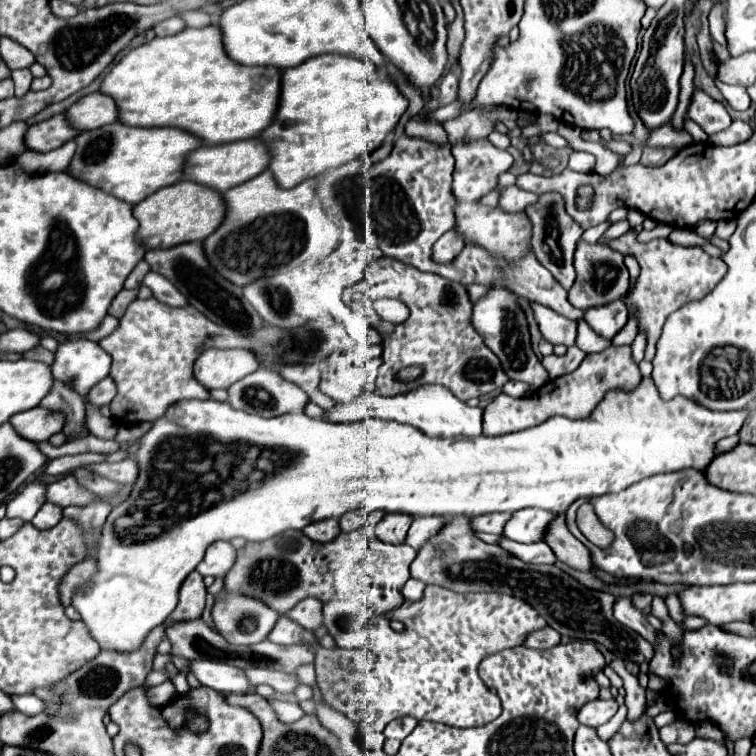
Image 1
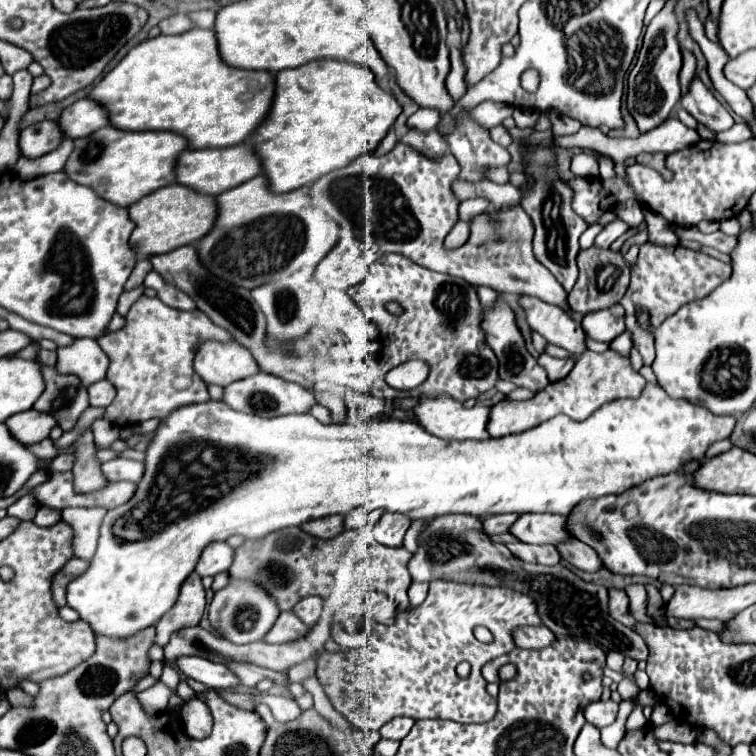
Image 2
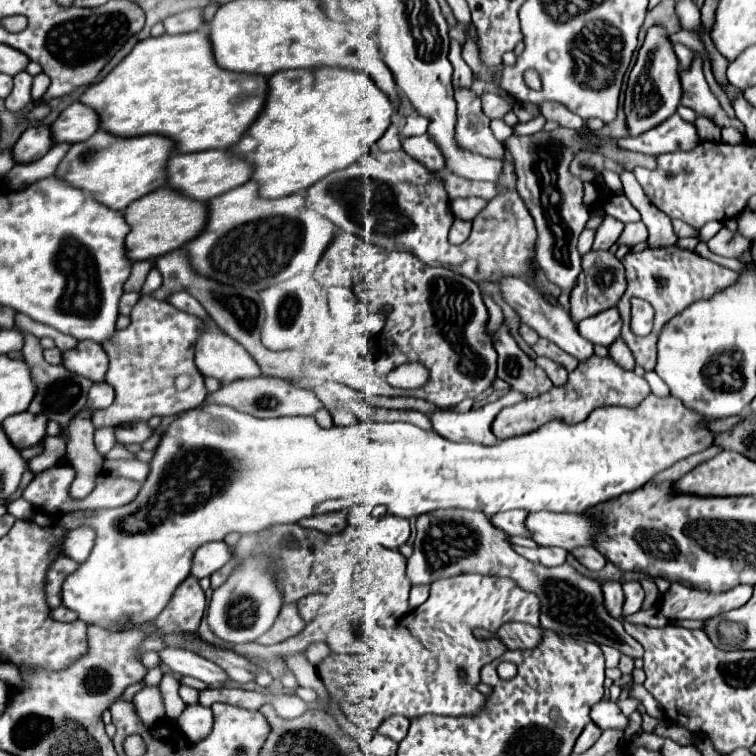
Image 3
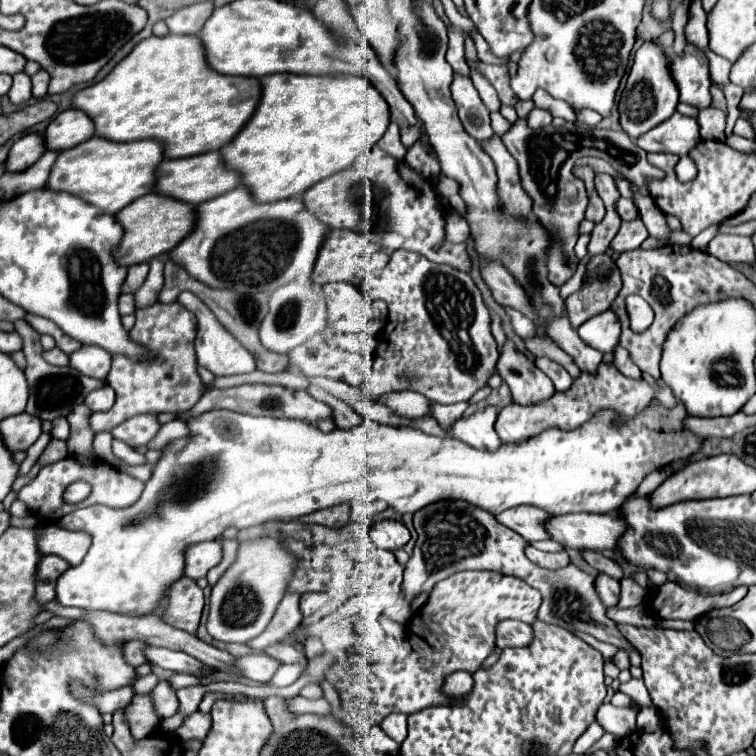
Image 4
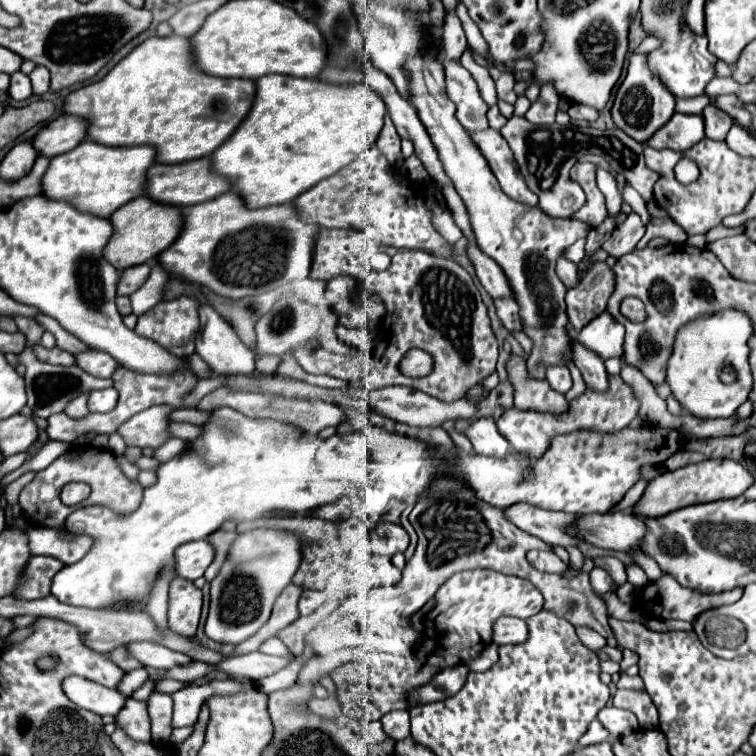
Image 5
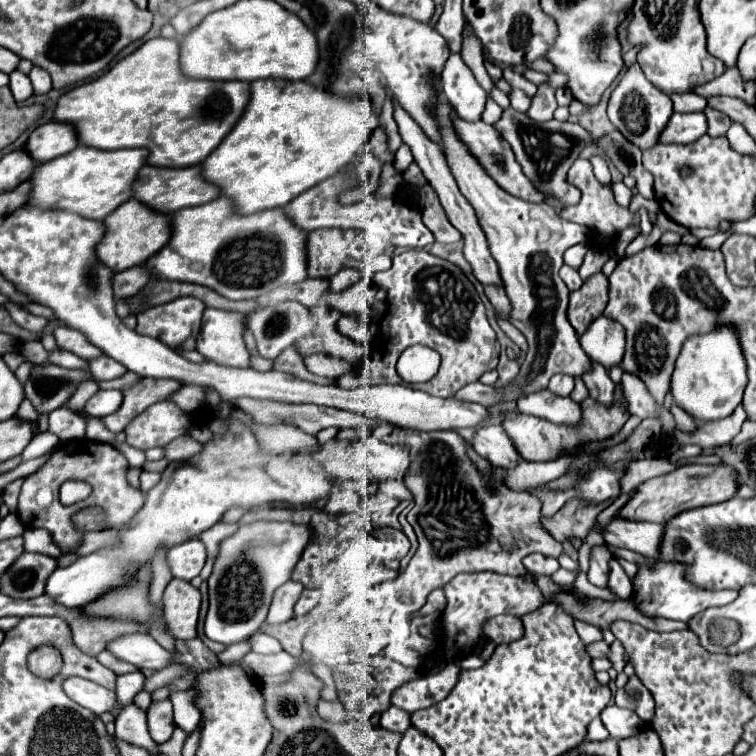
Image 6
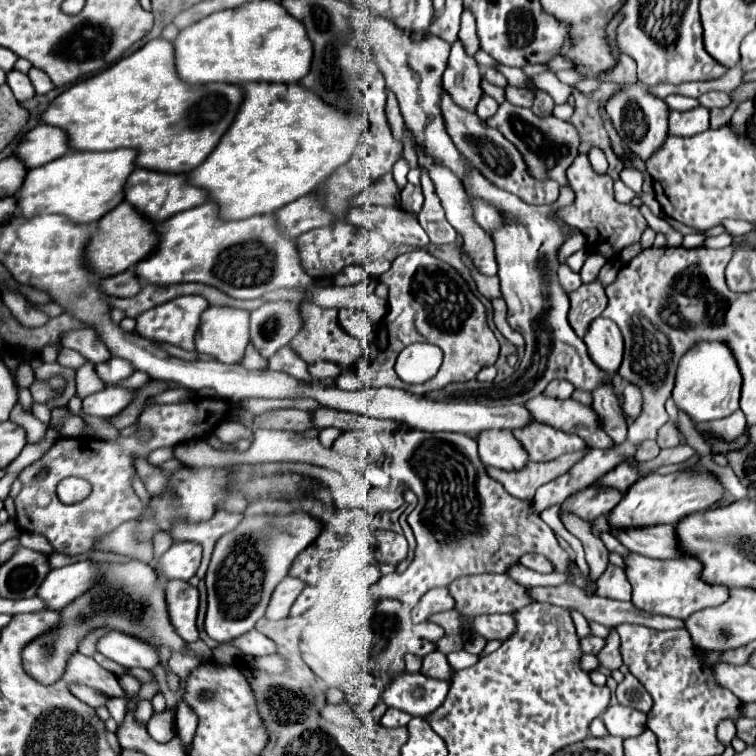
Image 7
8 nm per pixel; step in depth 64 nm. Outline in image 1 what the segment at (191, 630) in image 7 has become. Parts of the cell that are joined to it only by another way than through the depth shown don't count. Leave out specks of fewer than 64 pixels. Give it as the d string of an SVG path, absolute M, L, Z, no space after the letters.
M194 570L184 580L184 584L180 588L178 606L164 622L164 628L168 628L170 624L176 624L176 622L188 622L188 620L200 618L202 610L204 610L204 598L206 598L206 586L202 582L202 576Z

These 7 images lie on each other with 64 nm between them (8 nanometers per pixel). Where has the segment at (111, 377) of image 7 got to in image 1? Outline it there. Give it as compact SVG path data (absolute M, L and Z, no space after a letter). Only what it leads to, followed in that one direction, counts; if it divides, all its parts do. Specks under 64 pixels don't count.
M76 338L60 344L52 364L54 378L72 384L72 388L76 388L82 396L86 396L96 382L104 380L108 372L110 356L98 342L88 338Z

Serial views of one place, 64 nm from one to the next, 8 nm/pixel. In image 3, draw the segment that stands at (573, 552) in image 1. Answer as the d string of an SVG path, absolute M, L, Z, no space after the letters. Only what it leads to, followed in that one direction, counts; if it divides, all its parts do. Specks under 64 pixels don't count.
M576 548L572 552L590 570L602 570L606 566L606 562L608 562L596 548Z

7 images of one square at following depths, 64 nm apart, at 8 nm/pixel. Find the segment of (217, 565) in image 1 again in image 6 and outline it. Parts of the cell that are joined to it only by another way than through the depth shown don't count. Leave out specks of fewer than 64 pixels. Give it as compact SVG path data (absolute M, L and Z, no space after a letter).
M188 540L188 542L176 544L168 550L166 562L174 578L192 580L194 576L200 574L206 562L206 548L200 540Z

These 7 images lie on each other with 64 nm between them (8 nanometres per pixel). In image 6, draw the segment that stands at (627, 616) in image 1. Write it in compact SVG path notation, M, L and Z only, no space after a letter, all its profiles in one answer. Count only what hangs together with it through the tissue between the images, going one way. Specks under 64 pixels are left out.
M592 546L590 550L590 568L588 568L588 580L594 586L604 588L608 580L608 560L612 558L610 550L606 546Z

